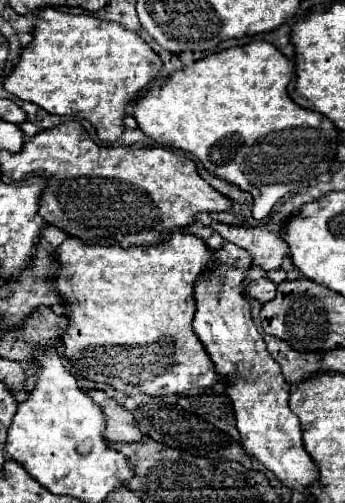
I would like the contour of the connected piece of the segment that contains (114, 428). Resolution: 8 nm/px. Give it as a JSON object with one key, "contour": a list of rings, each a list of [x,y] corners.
{"contour":[[[91,389],[87,391],[91,401],[99,405],[105,413],[107,427],[103,431],[103,437],[107,441],[141,441],[145,439],[143,433],[139,433],[137,425],[133,425],[133,413],[127,411],[125,407],[117,405],[111,397],[107,397],[103,391]]]}

